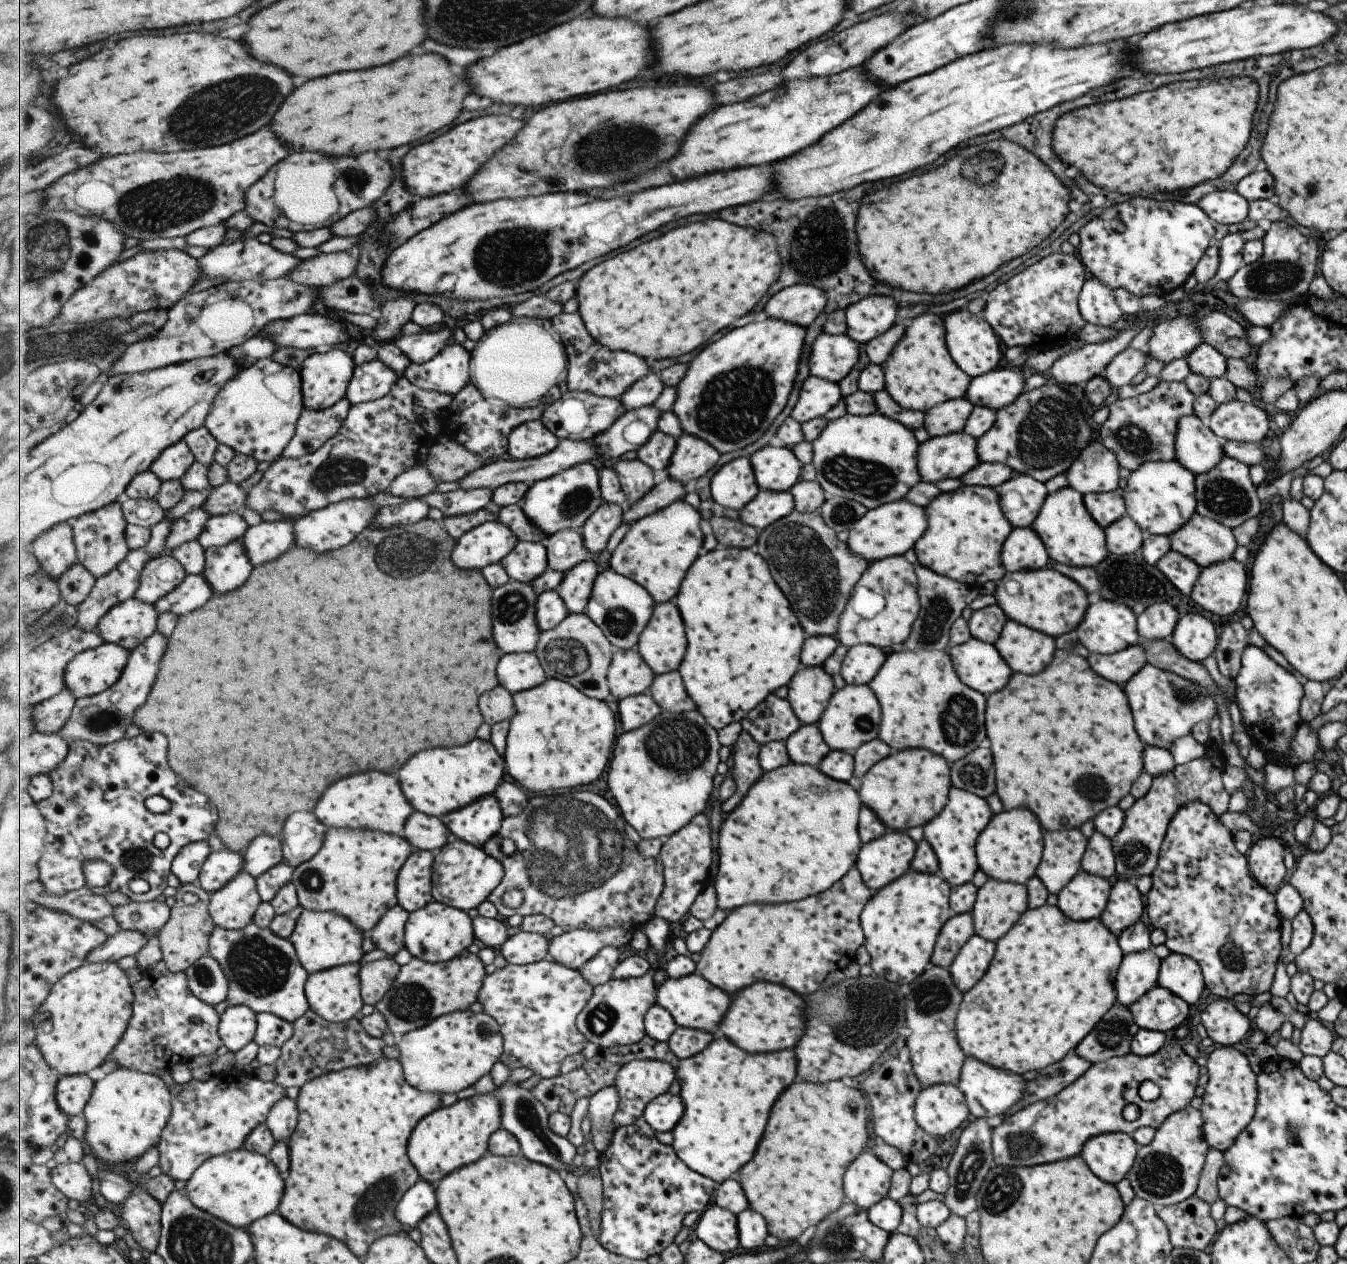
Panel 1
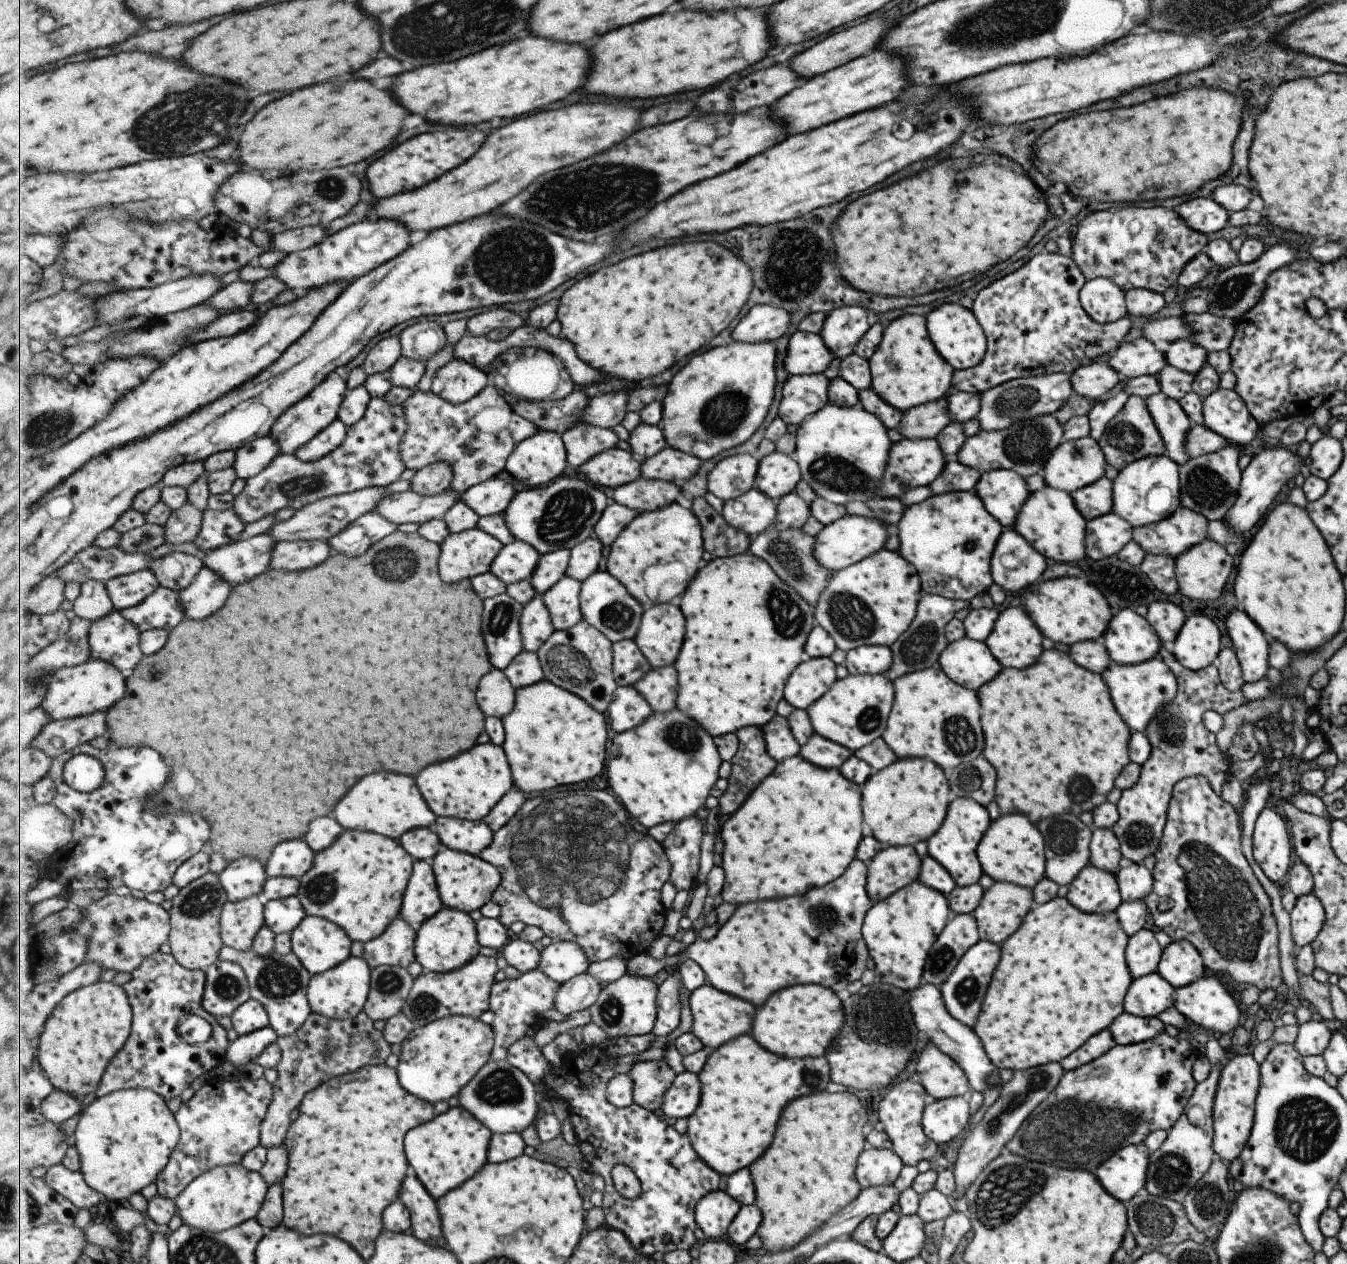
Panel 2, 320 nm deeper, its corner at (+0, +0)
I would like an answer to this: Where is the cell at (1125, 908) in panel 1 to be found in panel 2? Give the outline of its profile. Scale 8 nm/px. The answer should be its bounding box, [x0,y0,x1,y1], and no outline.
[1115,862,1152,901]

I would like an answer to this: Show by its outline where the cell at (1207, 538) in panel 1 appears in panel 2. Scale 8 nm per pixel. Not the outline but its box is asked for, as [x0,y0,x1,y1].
[1131,506,1207,558]

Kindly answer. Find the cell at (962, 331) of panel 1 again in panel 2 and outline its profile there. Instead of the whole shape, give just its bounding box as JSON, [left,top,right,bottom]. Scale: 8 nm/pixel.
[925,304,986,370]

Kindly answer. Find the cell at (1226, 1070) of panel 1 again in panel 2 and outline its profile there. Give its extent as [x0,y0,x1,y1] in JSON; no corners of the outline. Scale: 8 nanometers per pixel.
[1212,1055,1259,1162]

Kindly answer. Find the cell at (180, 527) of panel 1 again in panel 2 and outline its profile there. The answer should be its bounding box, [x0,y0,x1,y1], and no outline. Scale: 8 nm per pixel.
[55,544,151,585]

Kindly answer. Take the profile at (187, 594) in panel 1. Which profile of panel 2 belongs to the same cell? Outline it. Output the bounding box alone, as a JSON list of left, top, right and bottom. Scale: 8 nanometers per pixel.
[121,588,184,634]

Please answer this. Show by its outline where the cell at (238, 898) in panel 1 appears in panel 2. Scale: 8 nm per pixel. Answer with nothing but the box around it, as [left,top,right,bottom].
[221,896,265,951]

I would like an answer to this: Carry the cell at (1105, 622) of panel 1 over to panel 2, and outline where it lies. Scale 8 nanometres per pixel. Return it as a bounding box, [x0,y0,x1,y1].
[1102,608,1162,665]

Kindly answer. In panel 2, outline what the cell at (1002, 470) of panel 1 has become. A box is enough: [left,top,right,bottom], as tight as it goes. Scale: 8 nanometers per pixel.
[928,461,980,495]

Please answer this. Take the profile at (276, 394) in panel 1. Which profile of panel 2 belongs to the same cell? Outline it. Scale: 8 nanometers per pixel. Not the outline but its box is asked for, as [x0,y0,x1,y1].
[234,434,280,480]

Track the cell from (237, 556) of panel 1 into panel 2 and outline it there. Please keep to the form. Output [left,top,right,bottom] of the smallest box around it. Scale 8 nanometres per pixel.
[180,567,231,620]

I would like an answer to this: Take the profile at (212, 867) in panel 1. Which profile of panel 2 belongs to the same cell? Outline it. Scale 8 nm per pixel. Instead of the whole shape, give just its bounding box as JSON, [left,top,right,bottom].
[219,857,270,903]

